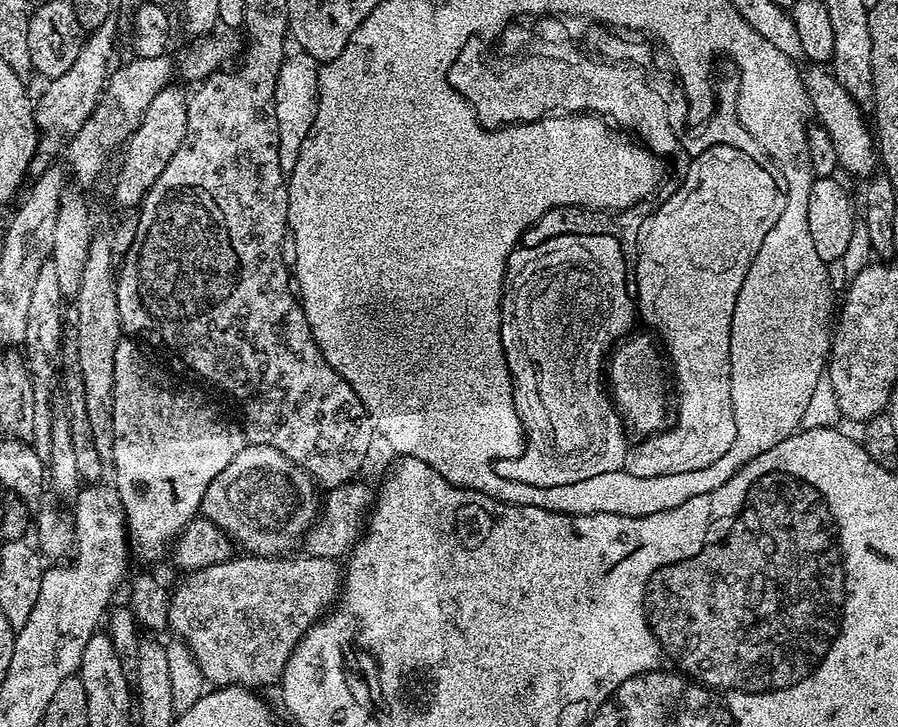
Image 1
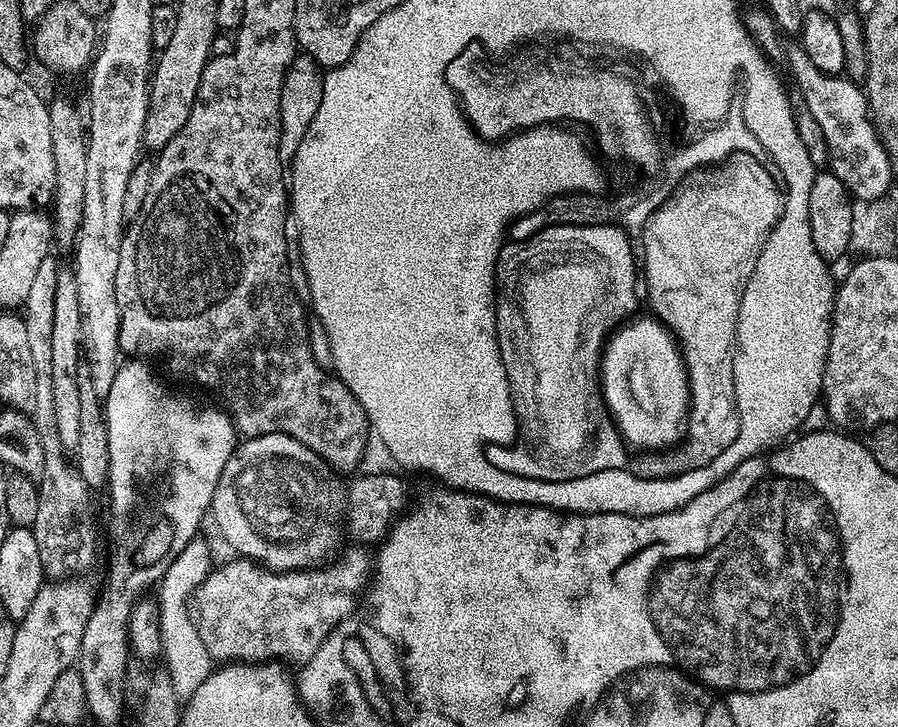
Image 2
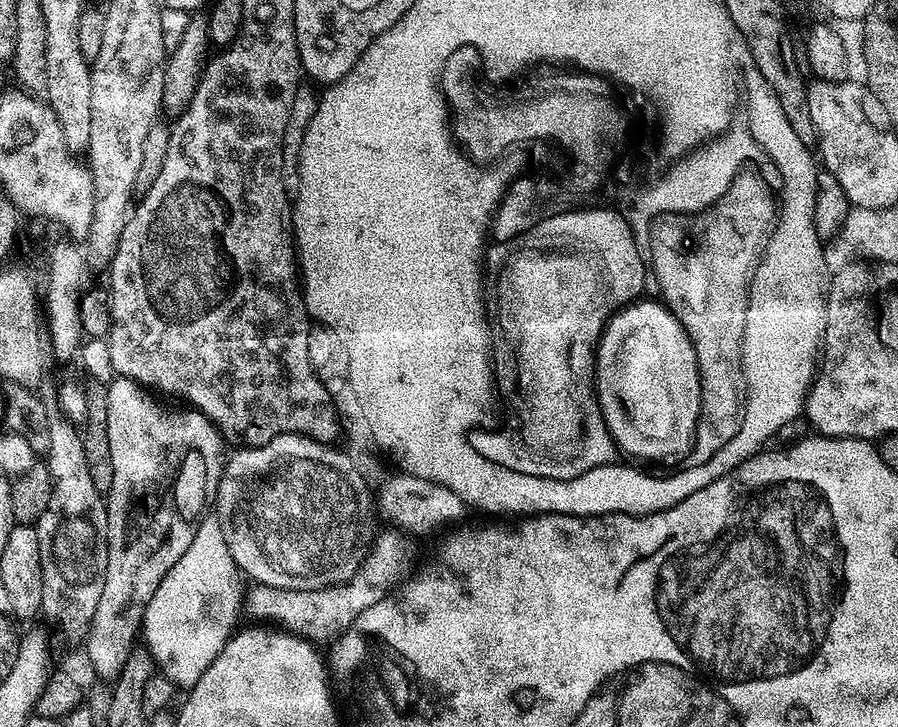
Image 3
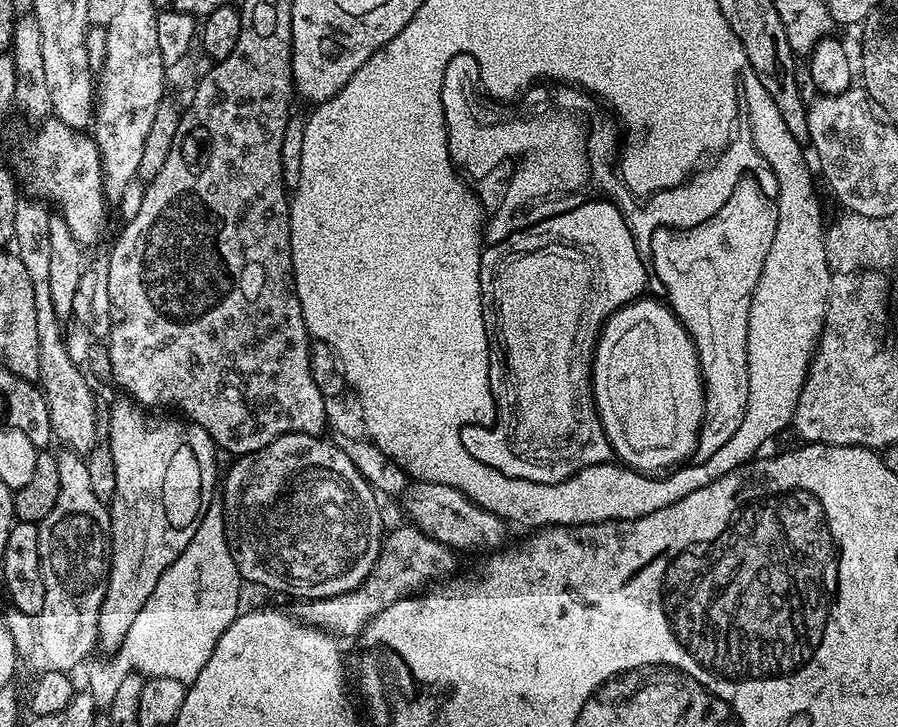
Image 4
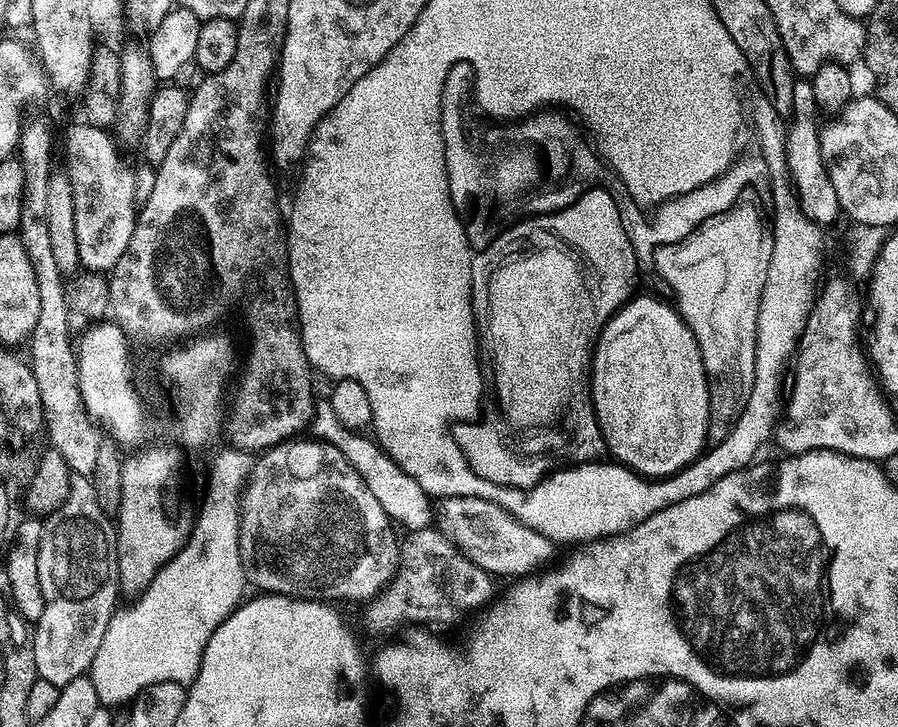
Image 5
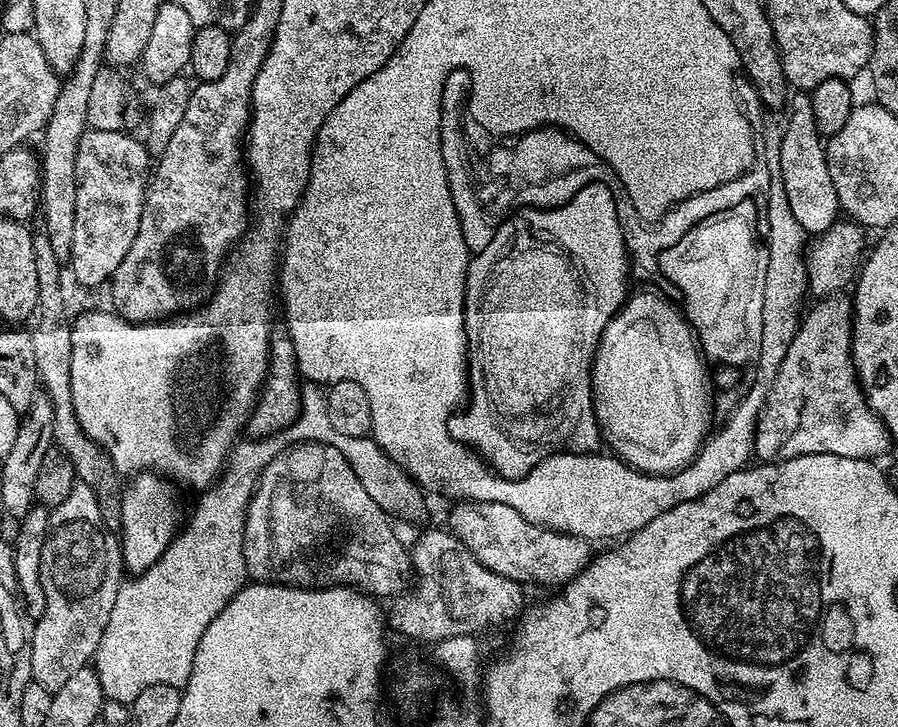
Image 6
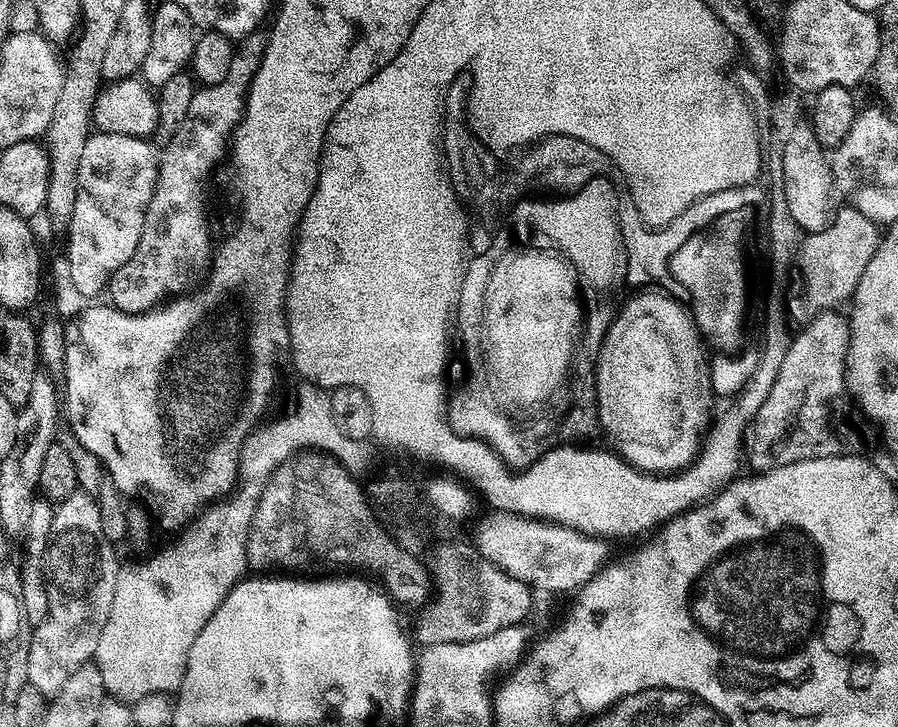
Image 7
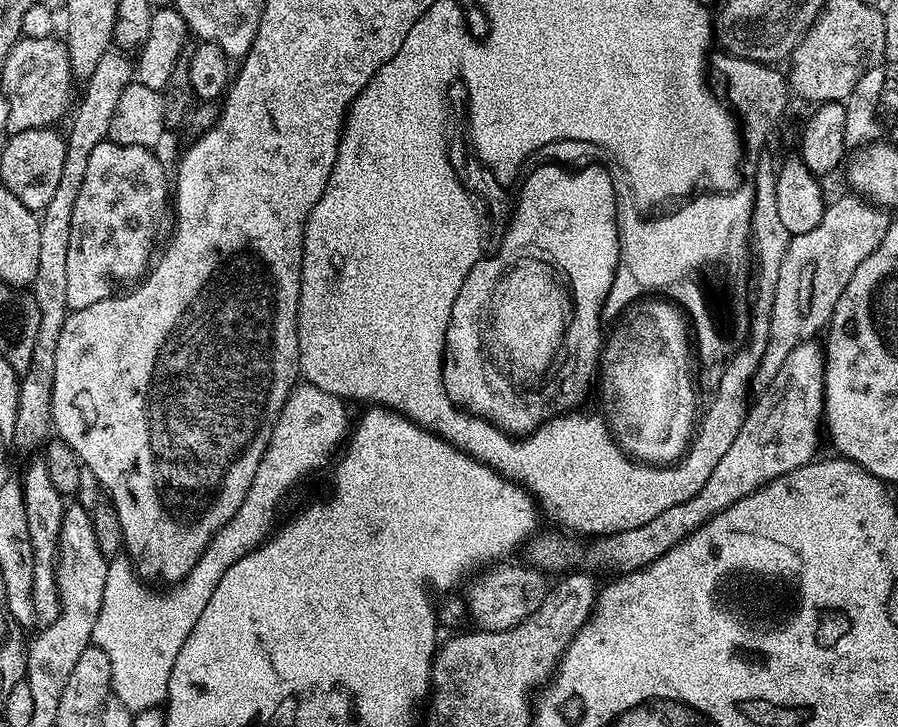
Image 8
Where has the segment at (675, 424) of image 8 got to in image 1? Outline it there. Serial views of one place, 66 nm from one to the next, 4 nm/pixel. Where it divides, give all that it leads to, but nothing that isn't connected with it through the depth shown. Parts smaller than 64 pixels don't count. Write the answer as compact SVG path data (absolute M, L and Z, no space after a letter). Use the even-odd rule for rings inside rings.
M636 336L634 338L629 337L628 339L625 339L622 343L619 343L616 347L615 350L611 353L609 362L608 362L608 370L610 368L610 384L612 386L612 390L610 388L610 392L612 395L612 400L620 413L623 421L625 422L625 425L633 432L636 431L638 432L640 436L645 436L645 435L651 435L656 432L658 432L665 424L664 418L666 416L666 384L664 382L664 372L666 376L666 368L664 365L664 360L661 354L661 351L659 350L659 347L655 344L655 341L653 342L646 336Z

